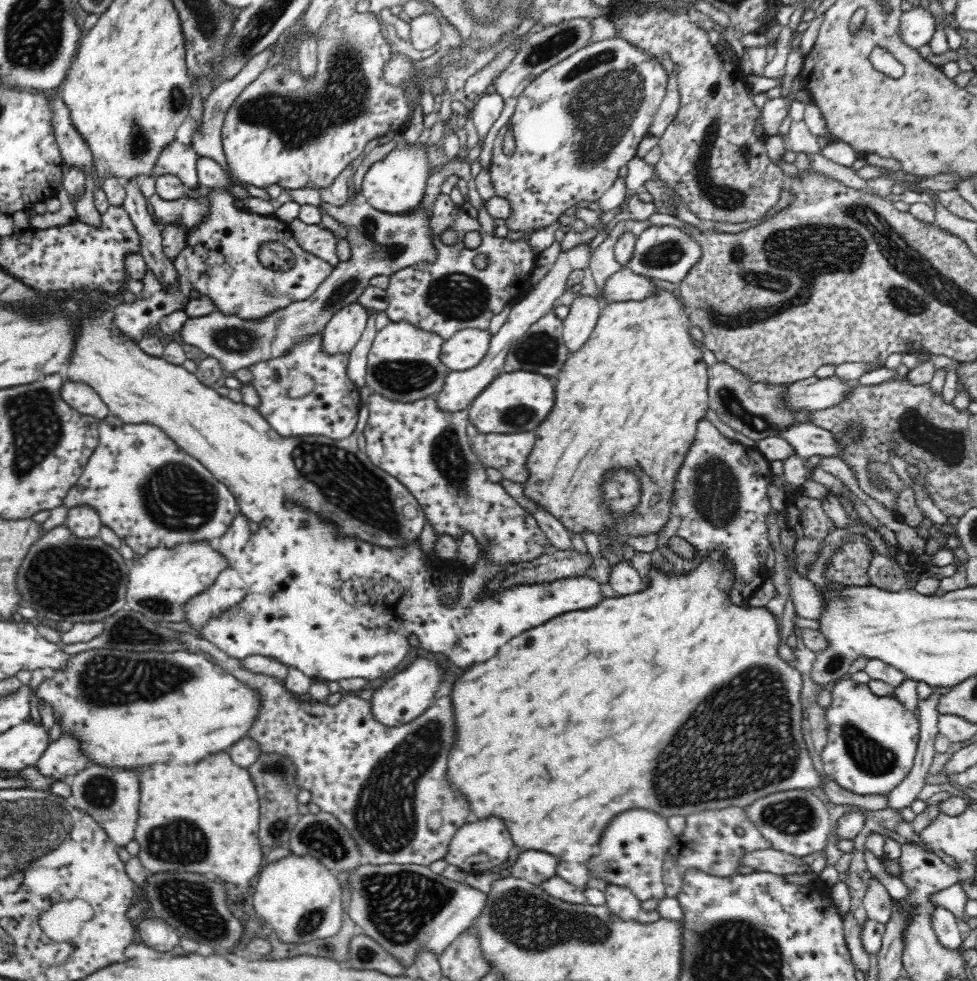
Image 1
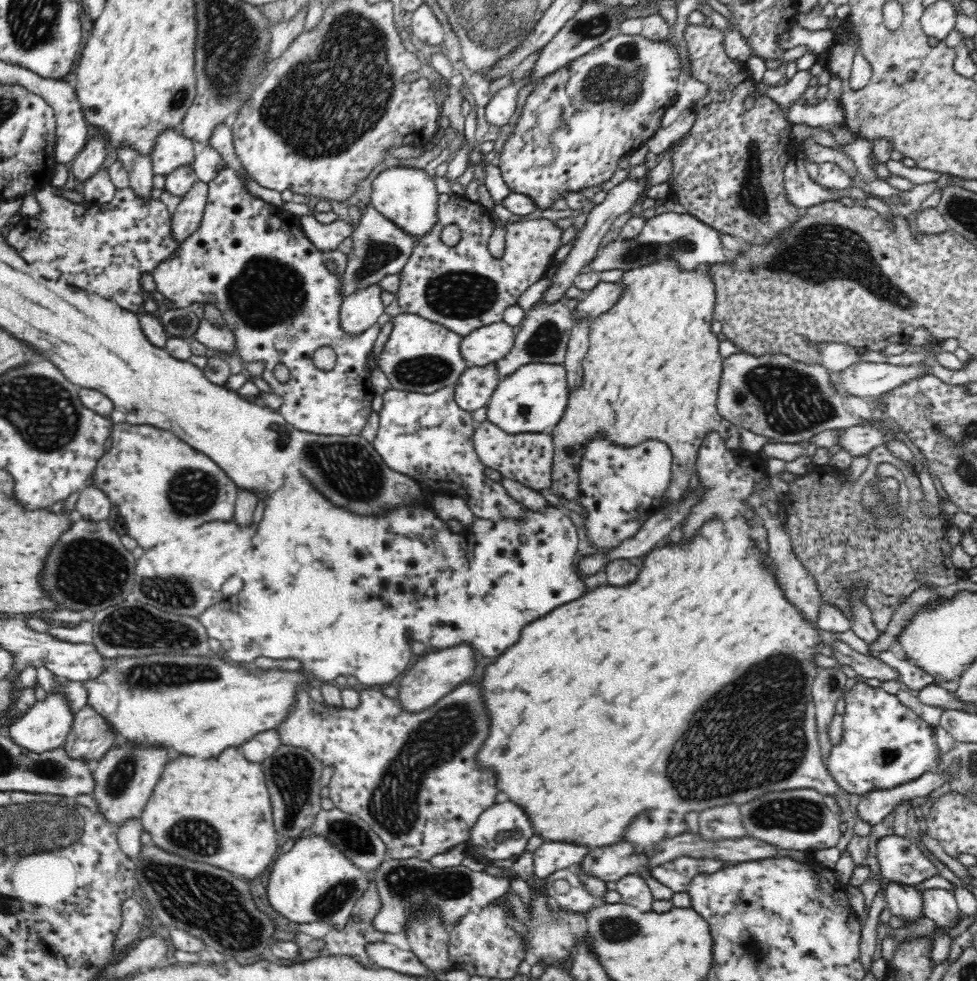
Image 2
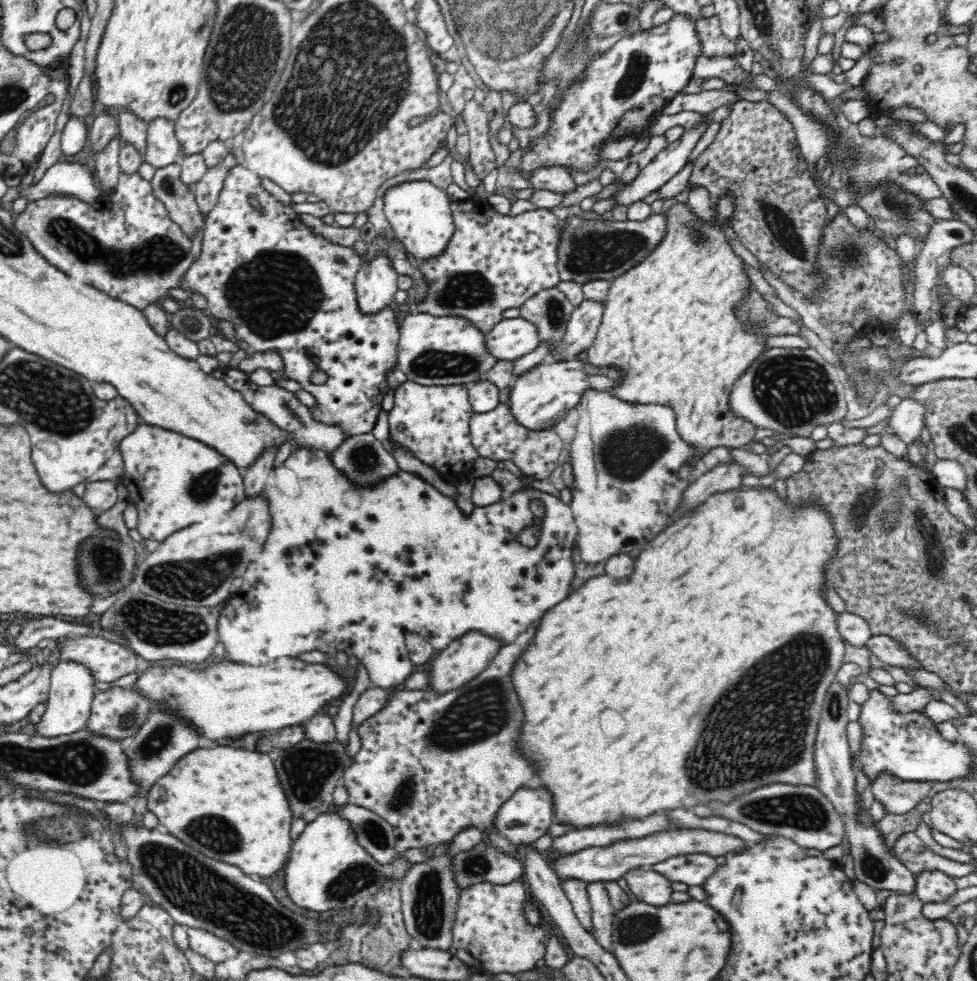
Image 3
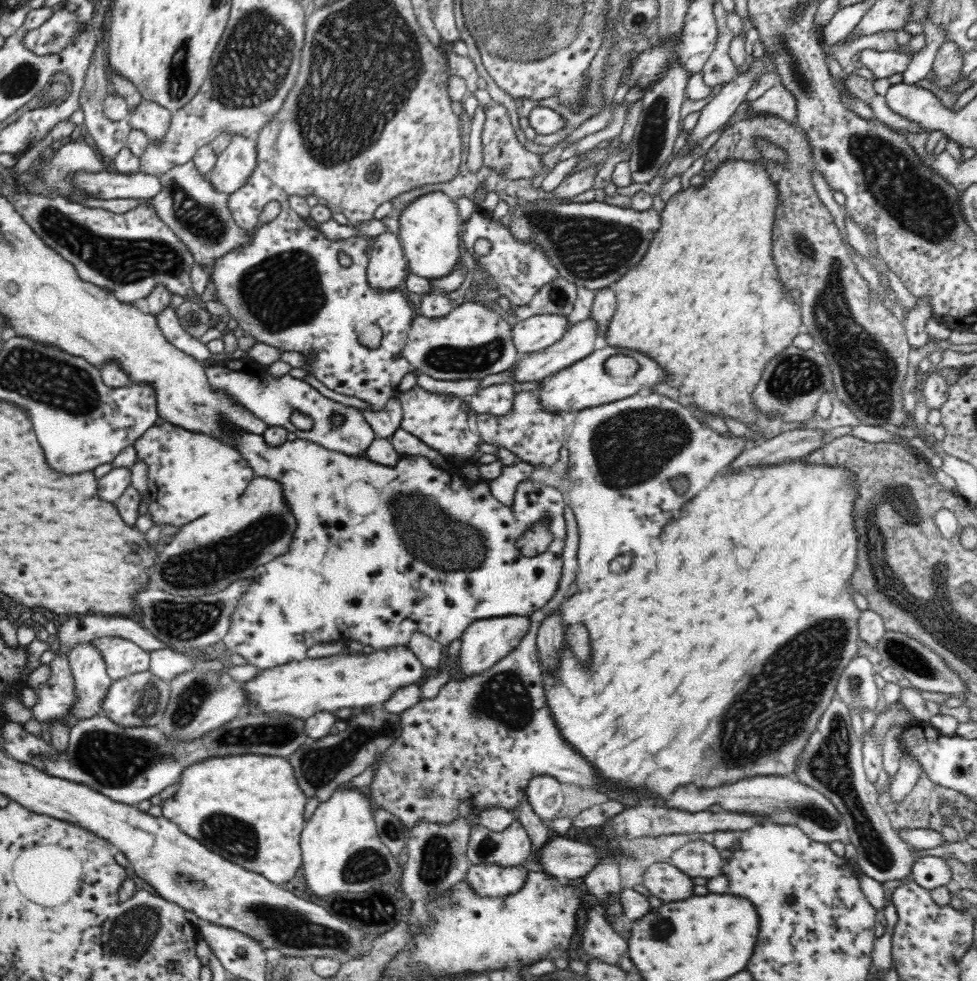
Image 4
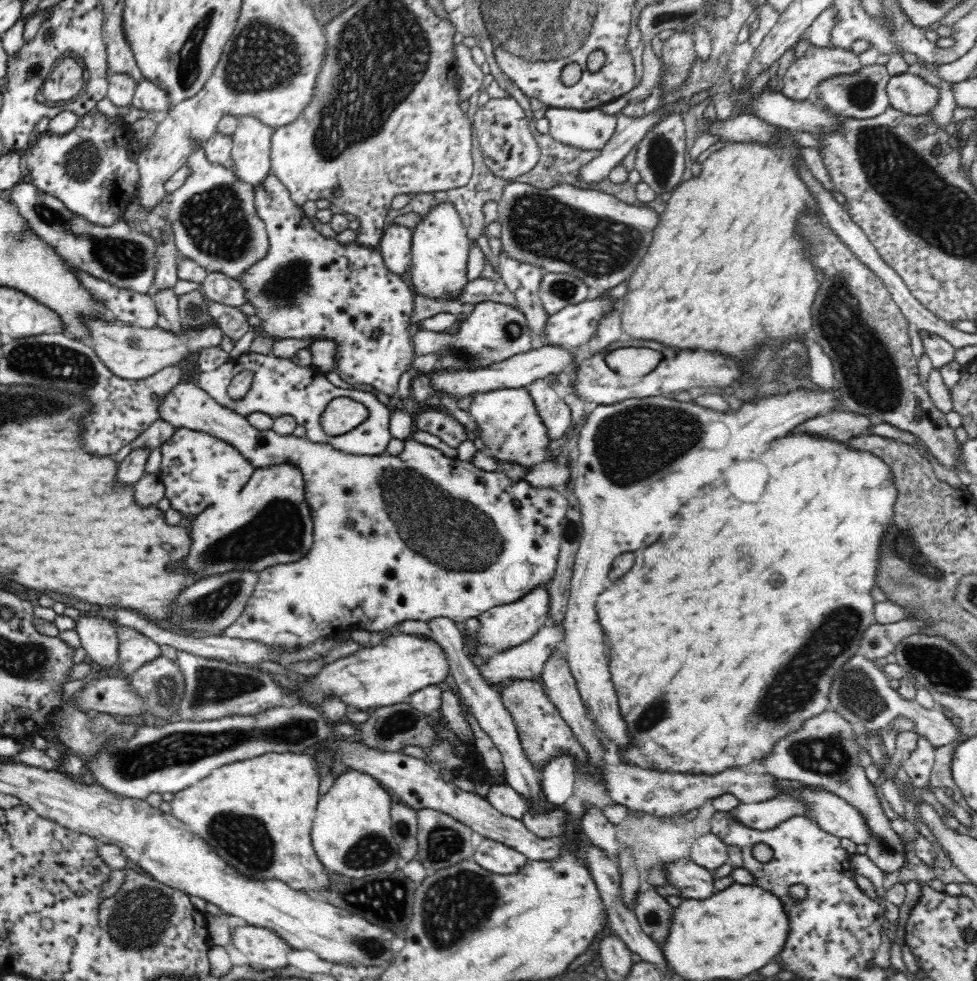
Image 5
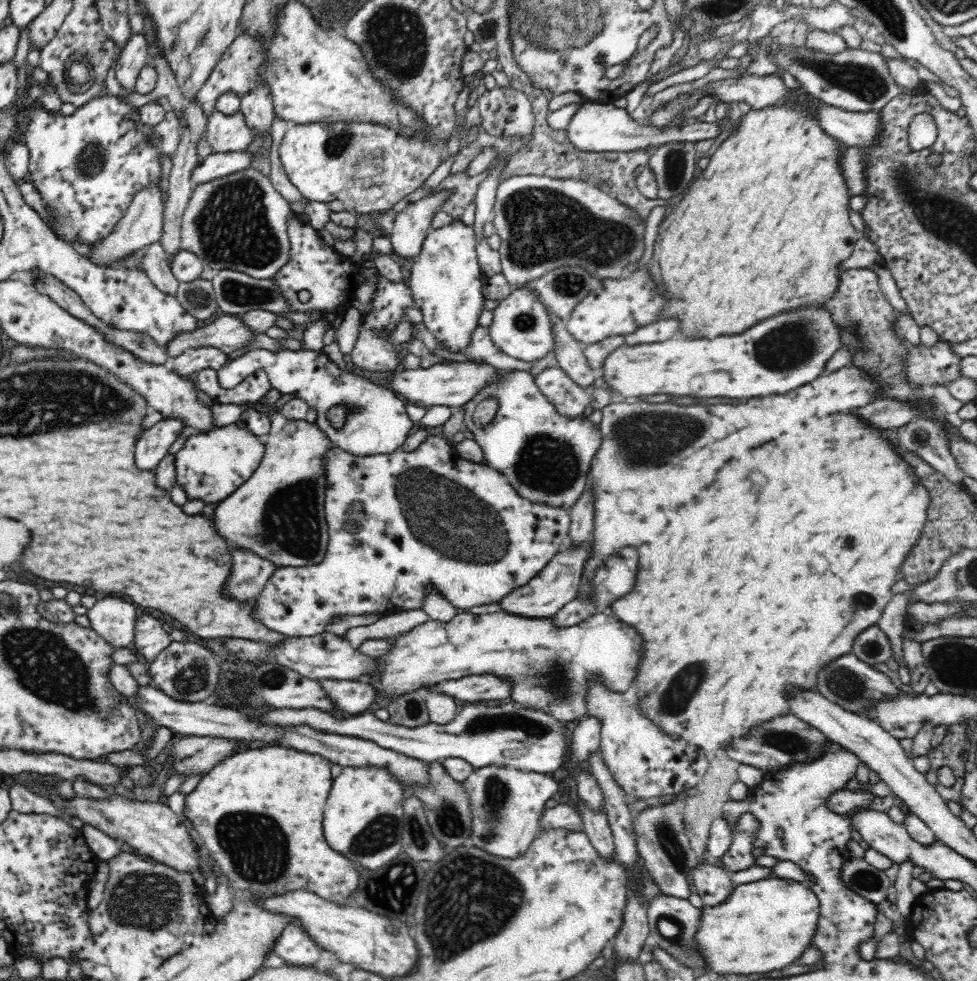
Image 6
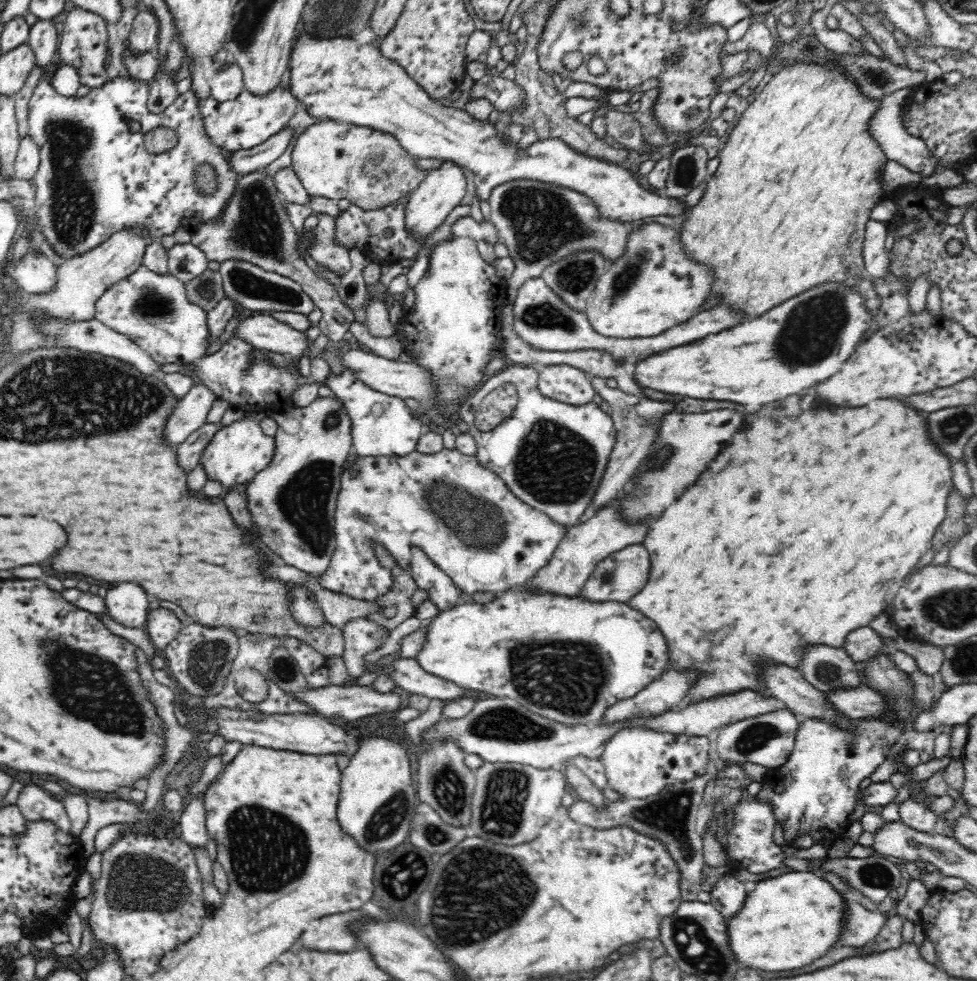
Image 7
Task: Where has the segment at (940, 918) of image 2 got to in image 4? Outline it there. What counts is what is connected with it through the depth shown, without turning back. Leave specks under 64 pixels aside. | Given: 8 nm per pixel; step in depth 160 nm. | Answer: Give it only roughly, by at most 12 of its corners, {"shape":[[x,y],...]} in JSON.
{"shape":[[934,856],[917,858],[911,880],[931,891],[948,886],[952,868]]}

